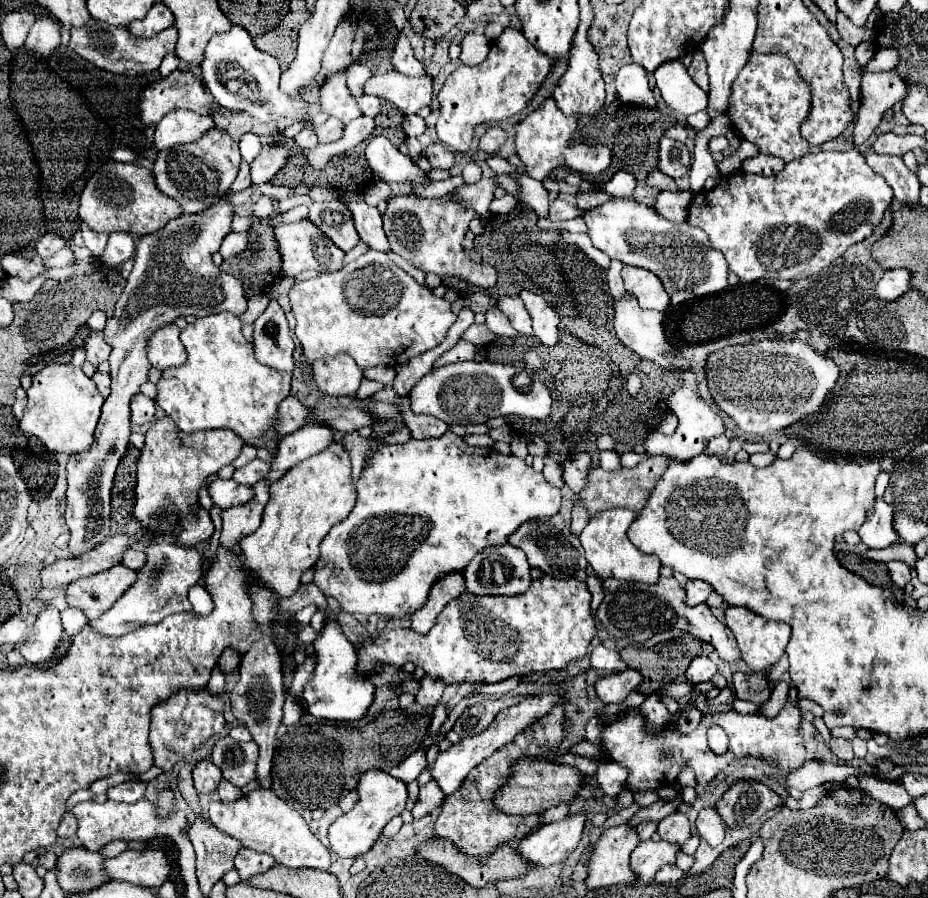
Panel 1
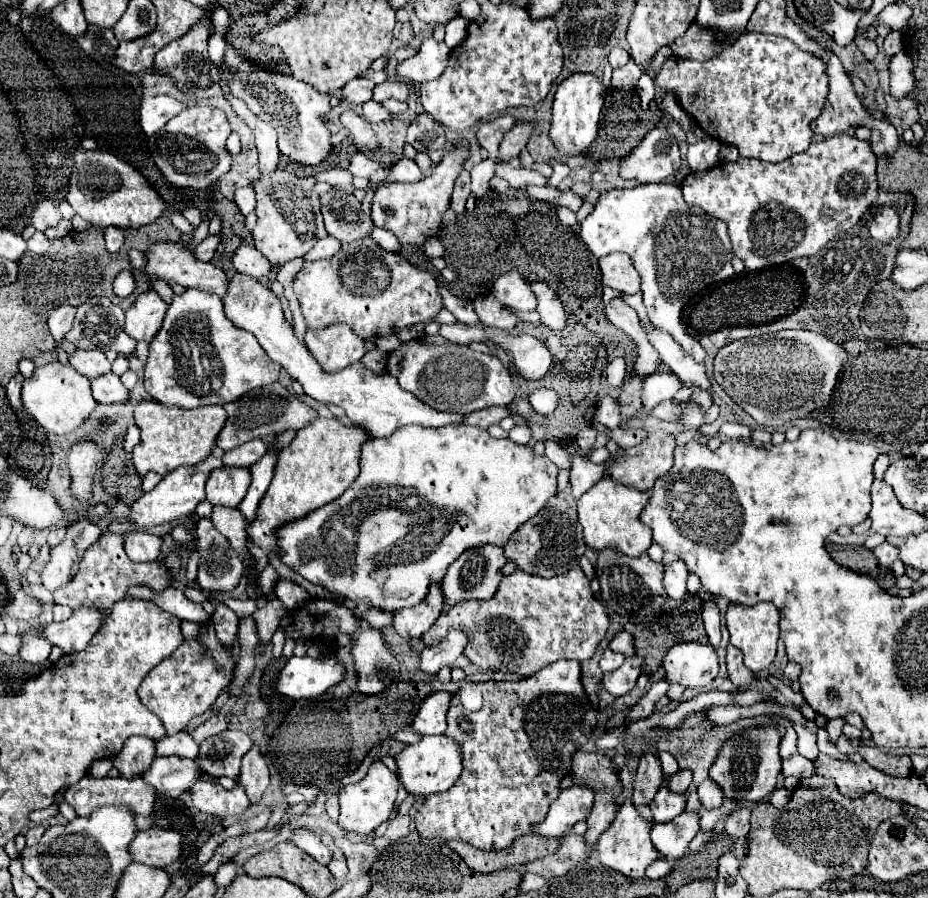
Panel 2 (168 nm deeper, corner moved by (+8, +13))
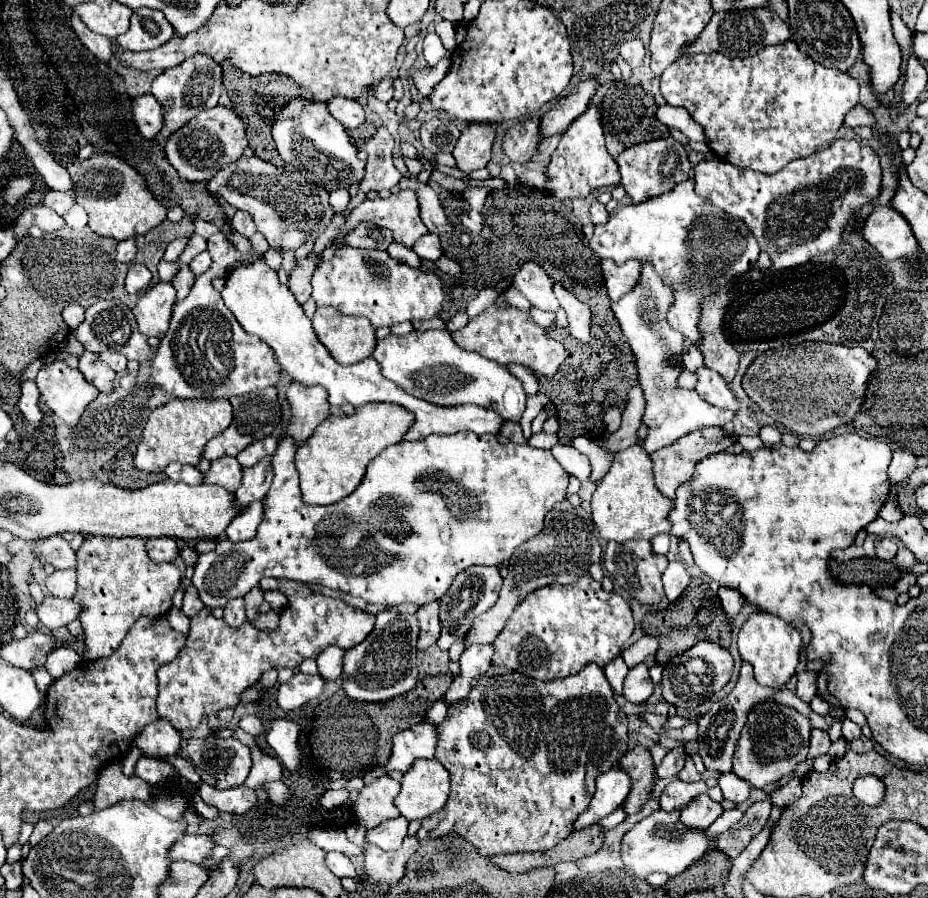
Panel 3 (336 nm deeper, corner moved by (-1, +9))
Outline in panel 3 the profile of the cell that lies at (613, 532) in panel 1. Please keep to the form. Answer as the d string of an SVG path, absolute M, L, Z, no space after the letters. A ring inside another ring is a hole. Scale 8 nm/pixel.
M631 445L613 457L611 469L597 483L591 499L593 523L605 541L623 543L627 539L651 539L657 533L669 533L669 513L673 501L659 493L653 481L653 463L649 453L641 445Z

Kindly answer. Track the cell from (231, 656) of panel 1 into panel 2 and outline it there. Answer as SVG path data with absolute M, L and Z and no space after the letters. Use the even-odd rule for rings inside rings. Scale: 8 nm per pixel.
M218 605L218 609L214 611L214 627L216 627L216 637L222 645L230 647L236 641L238 635L238 623L240 619L236 617L236 613L224 605Z

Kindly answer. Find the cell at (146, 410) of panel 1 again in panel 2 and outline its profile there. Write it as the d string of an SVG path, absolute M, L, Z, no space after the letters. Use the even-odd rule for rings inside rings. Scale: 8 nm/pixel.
M106 373L98 379L92 379L94 399L98 403L128 403L130 391L122 385L120 377L114 373Z

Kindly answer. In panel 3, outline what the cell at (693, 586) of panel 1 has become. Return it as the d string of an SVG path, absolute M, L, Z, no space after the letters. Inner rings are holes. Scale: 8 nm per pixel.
M669 563L669 567L663 573L663 589L665 589L665 597L669 601L679 599L679 595L685 591L685 587L689 585L691 577L685 569L683 563Z

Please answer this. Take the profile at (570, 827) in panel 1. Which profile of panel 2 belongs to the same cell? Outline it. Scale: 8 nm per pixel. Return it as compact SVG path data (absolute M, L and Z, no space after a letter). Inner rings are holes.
M568 787L550 805L550 811L542 823L532 827L532 833L542 837L564 837L572 831L572 825L590 815L594 793L588 787Z

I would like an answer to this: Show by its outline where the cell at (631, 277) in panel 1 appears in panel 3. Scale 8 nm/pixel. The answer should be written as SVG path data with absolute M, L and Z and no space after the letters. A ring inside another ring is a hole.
M603 259L601 271L603 271L607 295L611 301L615 301L635 287L635 283L639 281L639 275L641 275L641 263L635 259L629 259L623 265L615 265L613 261Z

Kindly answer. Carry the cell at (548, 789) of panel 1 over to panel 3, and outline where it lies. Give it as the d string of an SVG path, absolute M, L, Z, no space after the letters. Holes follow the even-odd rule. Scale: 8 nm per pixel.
M637 745L623 755L619 765L623 765L623 769L631 775L631 793L623 803L623 809L629 815L633 815L649 799L655 781L655 765L653 765L651 751L643 745Z

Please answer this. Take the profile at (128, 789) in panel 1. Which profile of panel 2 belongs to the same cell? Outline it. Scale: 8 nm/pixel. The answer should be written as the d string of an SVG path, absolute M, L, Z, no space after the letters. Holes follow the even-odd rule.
M130 737L122 751L112 759L114 767L124 779L136 779L142 777L142 771L150 767L154 761L154 741L148 737Z

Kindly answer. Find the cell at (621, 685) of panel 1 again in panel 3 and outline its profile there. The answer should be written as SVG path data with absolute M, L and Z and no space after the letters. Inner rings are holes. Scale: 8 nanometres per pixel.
M639 663L637 667L629 669L625 677L623 697L635 705L643 705L651 695L653 695L653 681L649 677L649 667L647 663Z

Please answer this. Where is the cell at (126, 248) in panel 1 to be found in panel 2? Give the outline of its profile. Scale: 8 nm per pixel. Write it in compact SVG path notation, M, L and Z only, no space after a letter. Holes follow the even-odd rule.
M104 227L102 233L104 233L104 239L106 239L106 249L110 253L116 253L122 247L122 241L124 241L122 229L120 227Z

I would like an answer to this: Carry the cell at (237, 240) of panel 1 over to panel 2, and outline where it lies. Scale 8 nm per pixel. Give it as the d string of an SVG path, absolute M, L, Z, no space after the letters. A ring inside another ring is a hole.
M208 235L202 243L196 245L194 253L196 253L196 257L198 257L200 261L210 261L212 255L214 255L214 251L216 251L216 247L218 247L220 243L222 243L222 235Z

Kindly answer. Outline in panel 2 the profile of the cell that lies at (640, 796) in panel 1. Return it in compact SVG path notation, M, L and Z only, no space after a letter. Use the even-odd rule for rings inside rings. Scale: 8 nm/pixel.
M626 799L622 805L620 805L620 811L616 813L616 819L612 821L612 825L600 835L598 843L596 843L596 853L598 853L598 859L602 865L626 875L626 877L634 877L634 879L640 879L644 877L644 869L660 857L658 851L654 851L652 843L650 843L650 827L652 823L648 823L646 819L642 819L636 811L636 807L632 805L630 799Z

